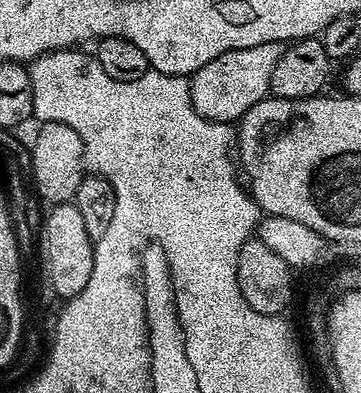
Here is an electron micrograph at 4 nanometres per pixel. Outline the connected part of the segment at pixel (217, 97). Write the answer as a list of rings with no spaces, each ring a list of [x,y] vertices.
[[[266,42],[262,46],[230,50],[214,58],[214,62],[206,62],[202,70],[192,73],[190,77],[192,101],[198,114],[223,124],[239,121],[246,114],[246,110],[250,110],[250,106],[271,93],[270,77],[274,75],[274,66],[278,66],[278,58],[284,50],[284,44]]]

